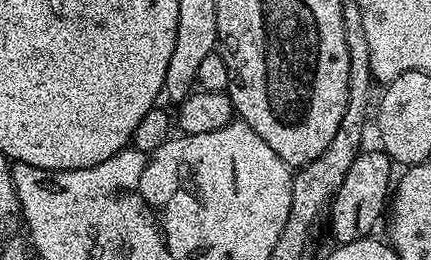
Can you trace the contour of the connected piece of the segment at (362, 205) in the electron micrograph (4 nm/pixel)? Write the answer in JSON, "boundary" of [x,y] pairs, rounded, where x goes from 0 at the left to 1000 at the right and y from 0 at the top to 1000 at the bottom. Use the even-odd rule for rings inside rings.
{"boundary":[[[838,577],[814,623],[794,712],[787,715],[770,762],[768,796],[759,815],[763,877],[773,888],[782,938],[803,938],[826,923],[845,923],[875,858],[886,858],[898,815],[898,788],[907,769],[907,696],[914,688],[916,635],[903,596],[882,577],[852,585]],[[903,688],[905,708],[903,708]]]}

